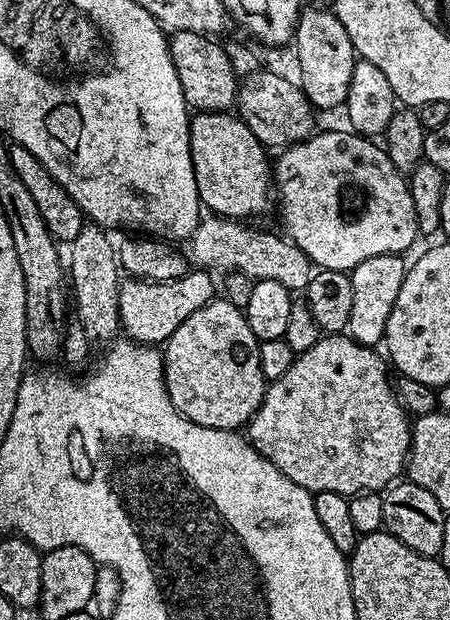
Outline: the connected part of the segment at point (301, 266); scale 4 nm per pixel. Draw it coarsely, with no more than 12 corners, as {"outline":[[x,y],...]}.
{"outline":[[202,216],[190,266],[304,291],[315,272],[288,236]]}

